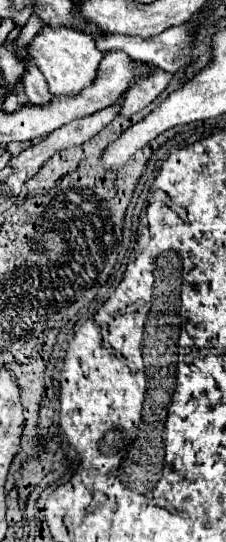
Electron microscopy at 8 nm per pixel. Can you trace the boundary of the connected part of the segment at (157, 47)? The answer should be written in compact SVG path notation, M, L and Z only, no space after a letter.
M185 22L183 26L175 26L175 28L169 28L165 32L161 32L159 36L153 36L153 38L137 38L137 36L123 36L123 34L91 34L95 44L97 44L97 50L107 54L107 52L115 52L115 50L121 50L125 54L129 54L133 60L139 60L139 62L149 62L149 64L155 64L167 72L177 72L179 68L183 68L189 60L191 60L191 34L193 34L193 24L195 22Z

